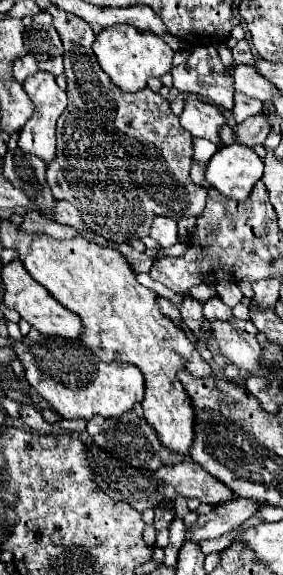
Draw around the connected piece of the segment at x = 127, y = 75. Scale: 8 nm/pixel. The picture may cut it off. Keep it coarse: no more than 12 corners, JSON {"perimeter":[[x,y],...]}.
{"perimeter":[[133,25],[97,33],[93,53],[123,91],[171,69],[173,49]]}

